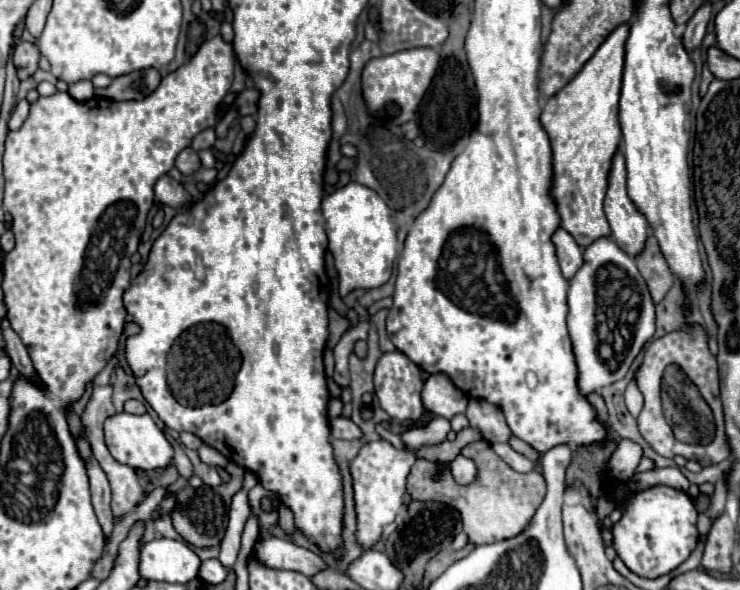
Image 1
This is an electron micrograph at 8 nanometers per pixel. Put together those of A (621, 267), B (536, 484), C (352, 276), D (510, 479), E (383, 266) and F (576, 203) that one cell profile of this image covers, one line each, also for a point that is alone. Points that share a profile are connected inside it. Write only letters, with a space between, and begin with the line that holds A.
A
B D
C E
F

